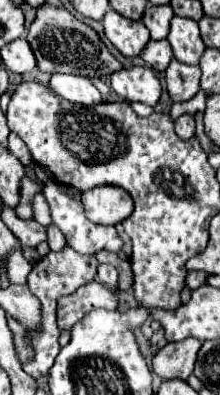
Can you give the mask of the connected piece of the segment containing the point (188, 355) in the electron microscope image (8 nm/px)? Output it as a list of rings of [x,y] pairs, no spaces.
[[[187,339],[179,343],[167,343],[153,357],[153,371],[161,379],[187,379],[193,373],[197,351],[201,341]]]

